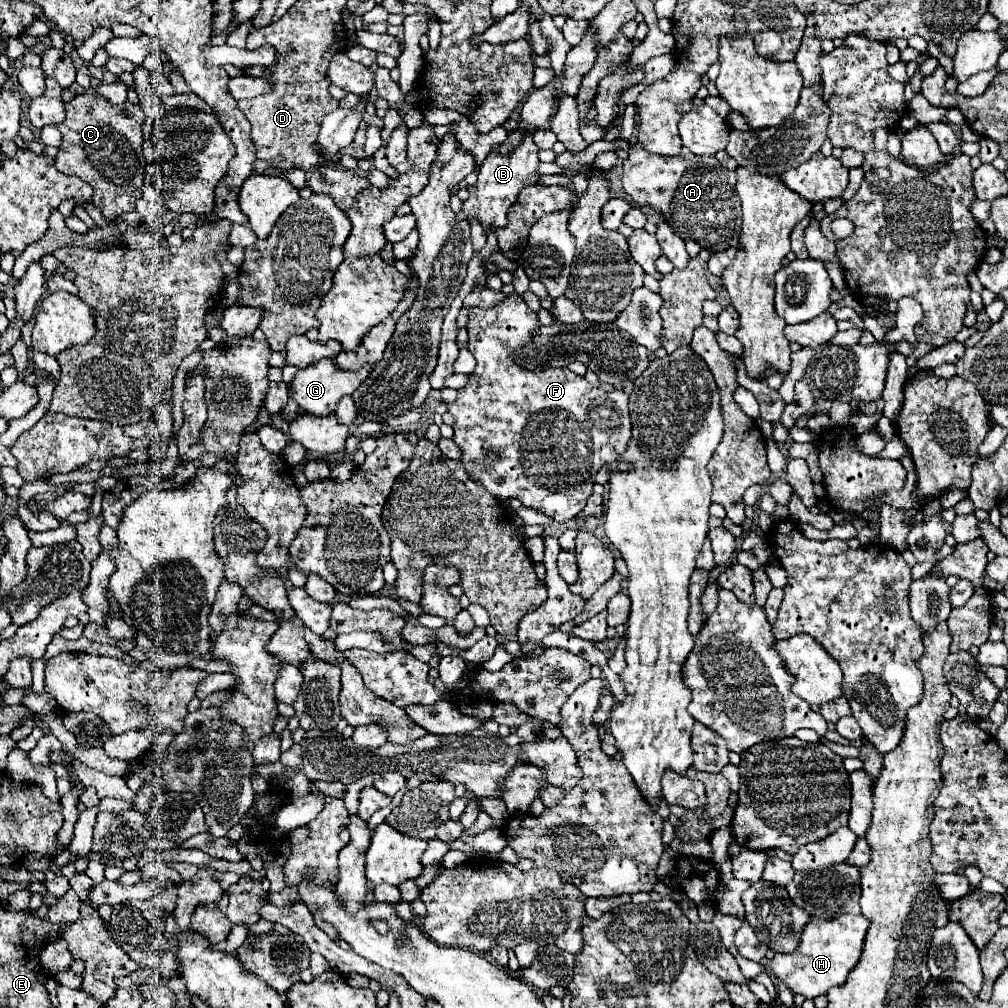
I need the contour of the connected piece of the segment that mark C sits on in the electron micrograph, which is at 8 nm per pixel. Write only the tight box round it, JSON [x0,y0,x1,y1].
[55,92,145,220]

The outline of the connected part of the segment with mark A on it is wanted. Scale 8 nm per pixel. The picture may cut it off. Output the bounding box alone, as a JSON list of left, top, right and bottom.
[623,144,741,252]

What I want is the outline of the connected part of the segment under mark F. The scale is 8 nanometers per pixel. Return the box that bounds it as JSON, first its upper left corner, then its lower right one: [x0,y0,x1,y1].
[447,294,631,522]

